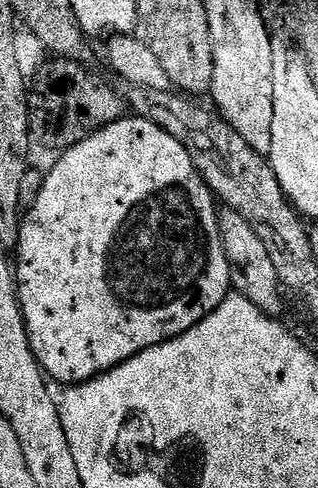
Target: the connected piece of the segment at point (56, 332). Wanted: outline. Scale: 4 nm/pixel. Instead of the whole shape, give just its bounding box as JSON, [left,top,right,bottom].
[16,115,232,387]

